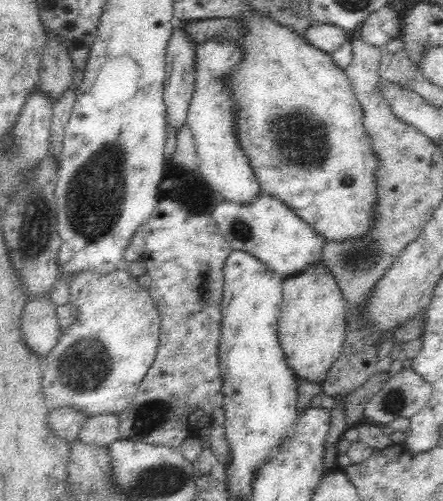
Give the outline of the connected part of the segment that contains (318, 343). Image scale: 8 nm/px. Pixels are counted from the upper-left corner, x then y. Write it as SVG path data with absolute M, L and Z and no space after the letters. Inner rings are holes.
M321 261L304 272L283 279L278 340L295 376L312 382L326 380L330 366L343 352L347 331L347 302L334 275Z

